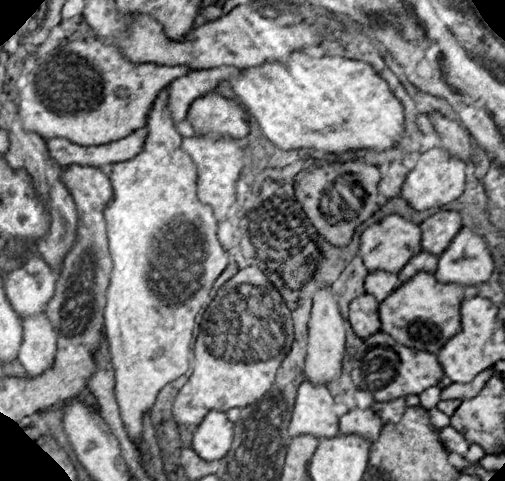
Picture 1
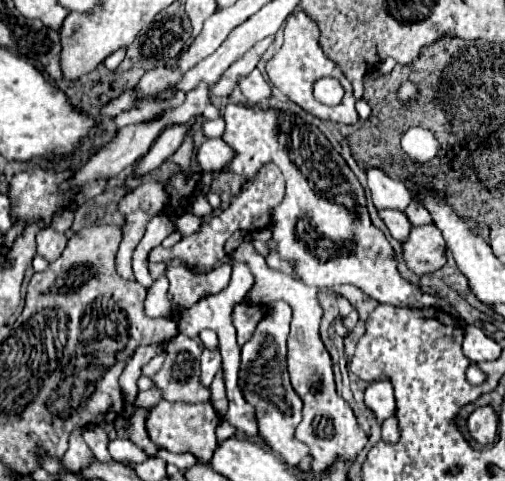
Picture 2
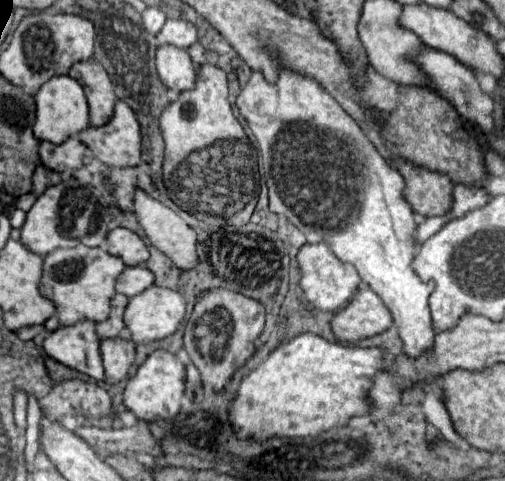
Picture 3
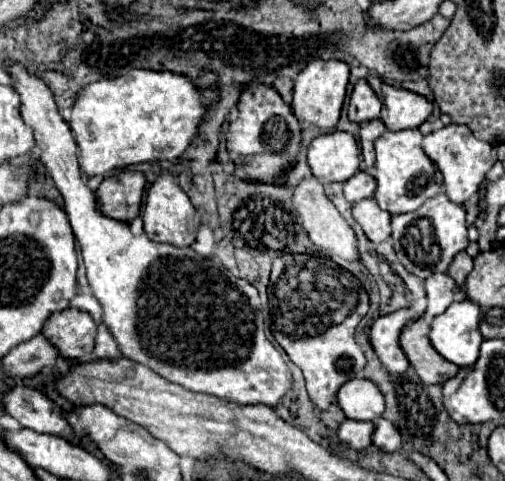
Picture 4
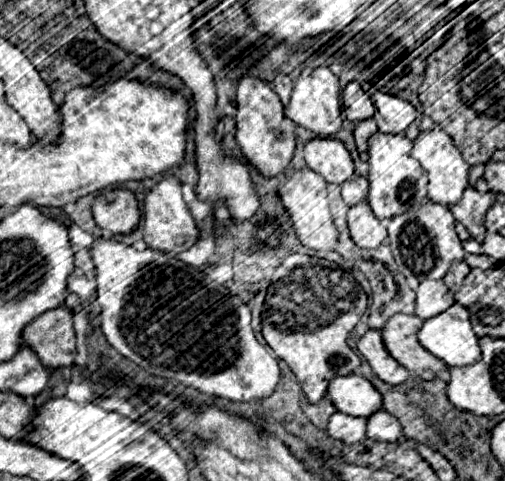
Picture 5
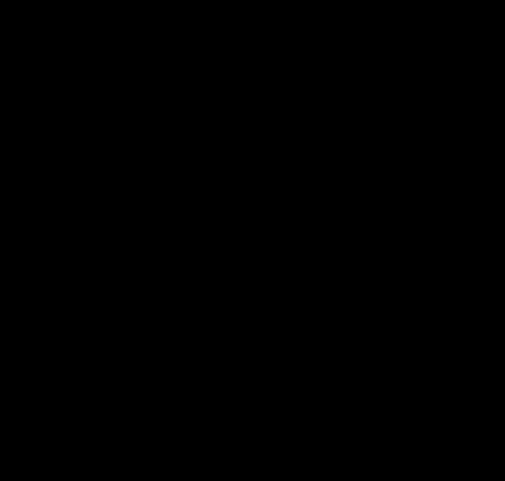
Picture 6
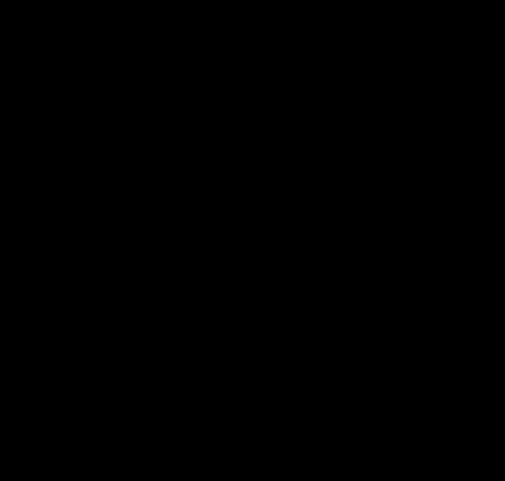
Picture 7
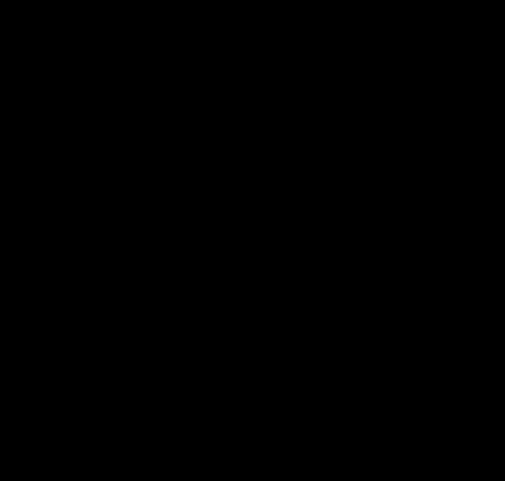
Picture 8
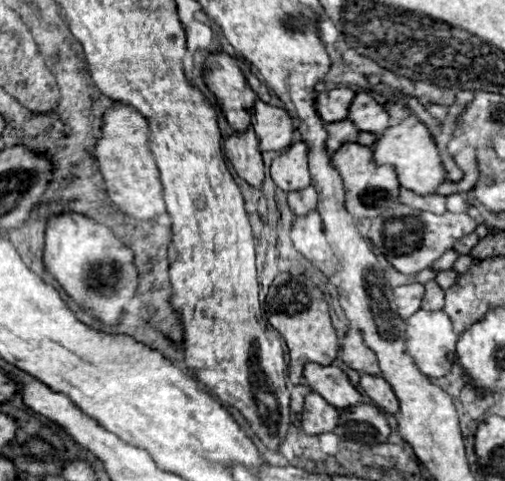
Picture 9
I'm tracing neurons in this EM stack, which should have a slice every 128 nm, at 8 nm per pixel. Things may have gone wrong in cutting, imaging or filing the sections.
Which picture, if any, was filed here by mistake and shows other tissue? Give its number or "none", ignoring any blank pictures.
2

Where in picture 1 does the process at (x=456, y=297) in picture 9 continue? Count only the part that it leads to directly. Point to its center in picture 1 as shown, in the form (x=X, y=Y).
(x=408, y=457)

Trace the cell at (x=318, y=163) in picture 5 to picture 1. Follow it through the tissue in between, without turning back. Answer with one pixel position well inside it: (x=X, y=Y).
(x=390, y=244)

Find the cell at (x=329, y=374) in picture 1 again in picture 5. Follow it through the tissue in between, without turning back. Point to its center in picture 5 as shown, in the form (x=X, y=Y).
(x=304, y=193)

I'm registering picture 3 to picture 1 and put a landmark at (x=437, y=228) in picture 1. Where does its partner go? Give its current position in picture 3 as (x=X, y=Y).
(x=114, y=359)

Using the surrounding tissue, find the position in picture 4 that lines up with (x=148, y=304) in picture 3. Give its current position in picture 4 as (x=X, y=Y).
(x=349, y=159)

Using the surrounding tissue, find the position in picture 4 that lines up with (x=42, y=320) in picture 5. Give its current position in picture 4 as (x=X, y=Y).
(x=41, y=323)

